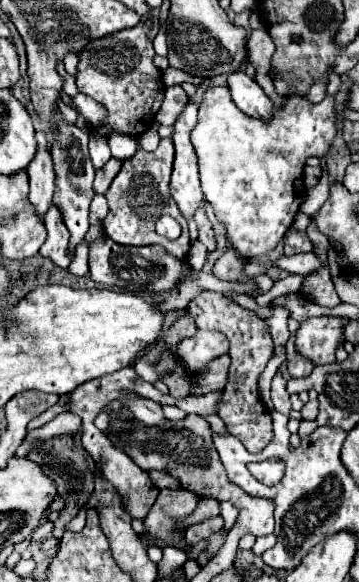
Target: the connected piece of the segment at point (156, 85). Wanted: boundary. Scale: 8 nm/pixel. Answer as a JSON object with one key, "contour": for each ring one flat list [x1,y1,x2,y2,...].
{"contour":[[145,21,133,29,105,35,101,39,89,41,79,53,75,83,79,93,95,99,107,109,107,119,103,125,95,127,95,133,109,137,113,133,139,137,153,125,153,117,161,107,161,97,165,85,161,81,161,71,153,65,153,43,147,39,151,23]]}

